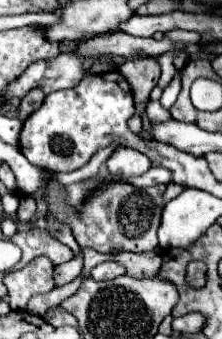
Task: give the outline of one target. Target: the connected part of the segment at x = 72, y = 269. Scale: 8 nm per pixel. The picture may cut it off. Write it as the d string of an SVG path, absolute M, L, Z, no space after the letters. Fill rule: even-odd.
M71 259L65 265L55 267L55 285L61 287L65 283L71 283L83 269L83 259Z

